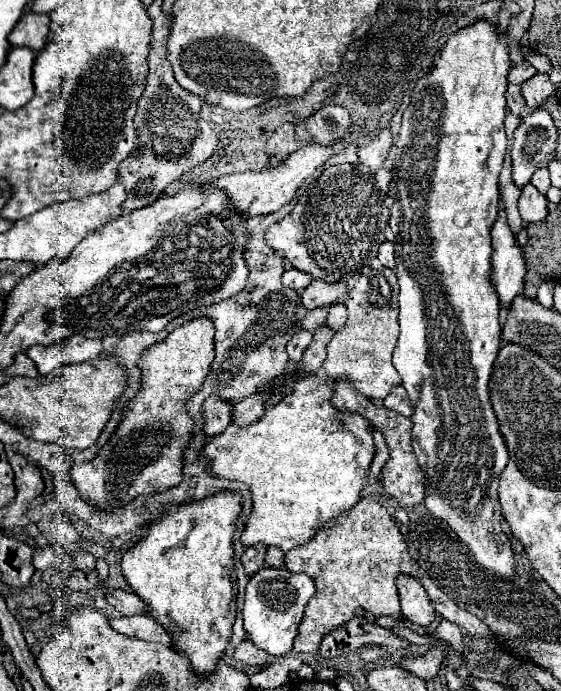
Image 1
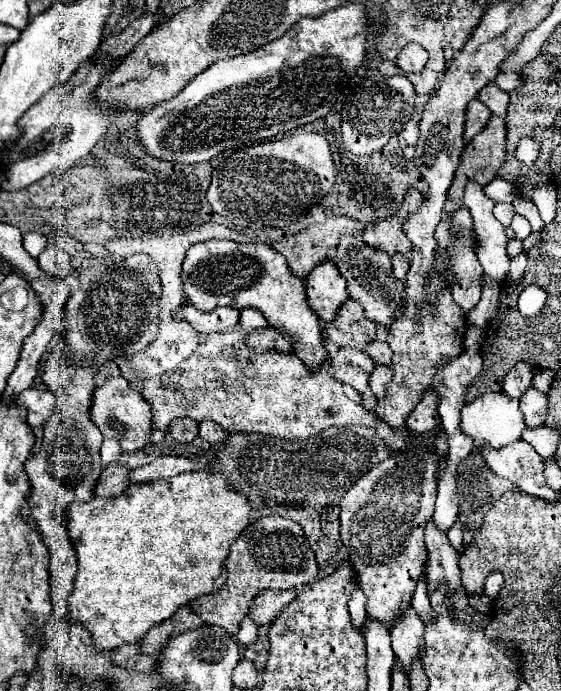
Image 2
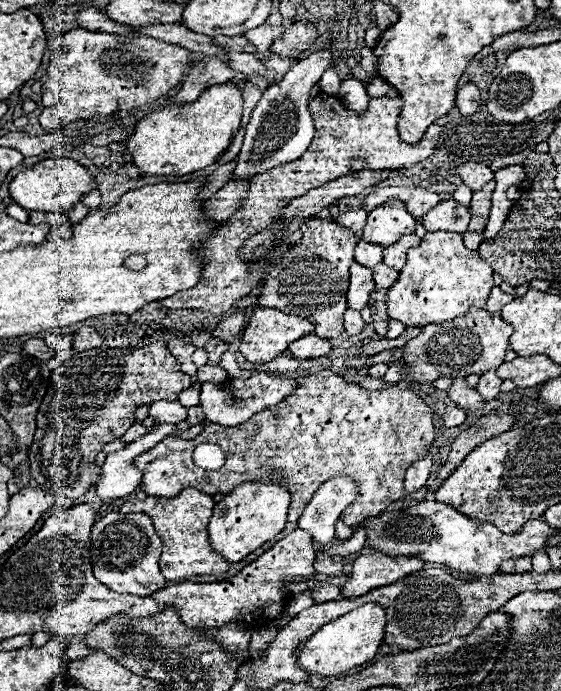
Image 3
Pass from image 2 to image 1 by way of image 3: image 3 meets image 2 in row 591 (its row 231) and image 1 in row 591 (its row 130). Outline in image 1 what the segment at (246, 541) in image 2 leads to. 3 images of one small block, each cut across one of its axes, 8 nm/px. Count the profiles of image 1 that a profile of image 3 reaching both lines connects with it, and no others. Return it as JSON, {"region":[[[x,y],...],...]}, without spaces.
{"region":[[[360,498],[350,512],[330,520],[330,524],[324,524],[324,528],[320,528],[310,542],[286,552],[284,564],[290,572],[308,574],[316,584],[316,596],[310,600],[310,612],[304,612],[300,632],[294,640],[294,652],[318,654],[322,638],[352,620],[358,608],[368,610],[376,618],[398,614],[398,574],[408,574],[420,580],[426,586],[432,606],[442,618],[456,622],[464,634],[484,638],[498,648],[498,638],[494,632],[480,618],[476,618],[466,604],[448,604],[448,600],[444,600],[444,592],[432,586],[432,580],[428,580],[432,578],[432,566],[418,560],[418,546],[408,546],[402,542],[400,528],[394,524],[392,516],[388,516],[388,510],[384,510],[384,506],[380,506],[376,500]]]}

